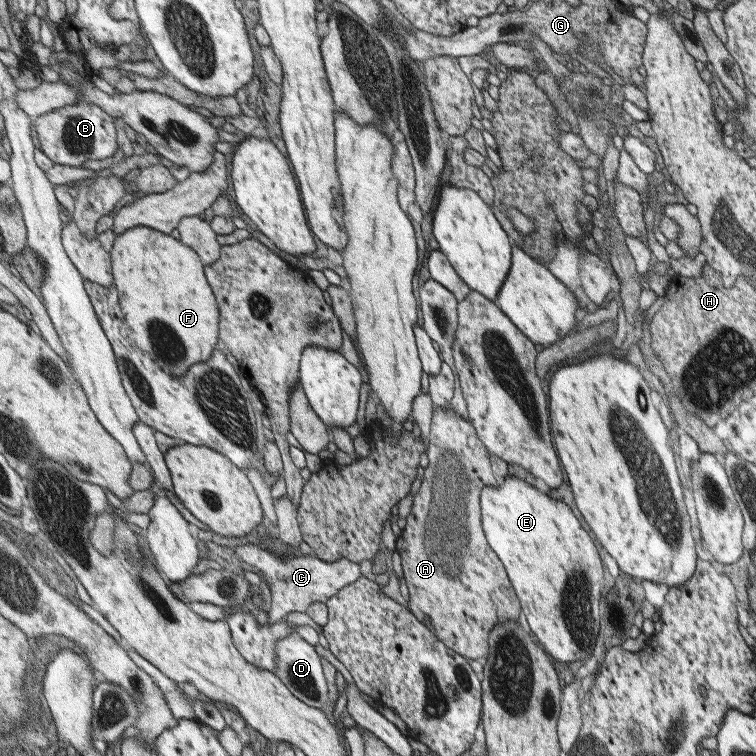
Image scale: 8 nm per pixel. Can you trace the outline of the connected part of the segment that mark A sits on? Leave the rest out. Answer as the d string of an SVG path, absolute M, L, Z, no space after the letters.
M434 407L426 441L435 444L439 464L431 464L431 480L421 482L413 496L405 528L395 541L395 552L401 556L403 580L408 587L407 608L415 616L428 616L428 627L447 648L459 656L482 661L489 654L489 634L496 624L504 620L516 621L523 616L519 598L515 598L515 588L509 584L499 556L495 556L489 542L485 542L485 532L479 522L481 488L500 484L508 476L507 472L511 472L511 464L489 452L469 420L464 420L449 408Z

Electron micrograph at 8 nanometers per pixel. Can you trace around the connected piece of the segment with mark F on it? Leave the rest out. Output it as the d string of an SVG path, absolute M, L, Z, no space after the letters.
M135 227L116 235L112 246L113 285L123 292L123 312L128 335L135 346L150 354L167 373L181 377L194 364L207 362L220 338L221 309L206 275L207 265L183 241L151 227Z

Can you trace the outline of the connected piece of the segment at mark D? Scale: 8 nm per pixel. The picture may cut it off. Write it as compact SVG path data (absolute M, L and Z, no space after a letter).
M294 631L286 638L278 640L278 662L276 663L278 669L275 674L290 687L291 692L298 696L299 700L323 710L332 706L330 682L327 680L322 658L317 654L315 645L312 646Z

